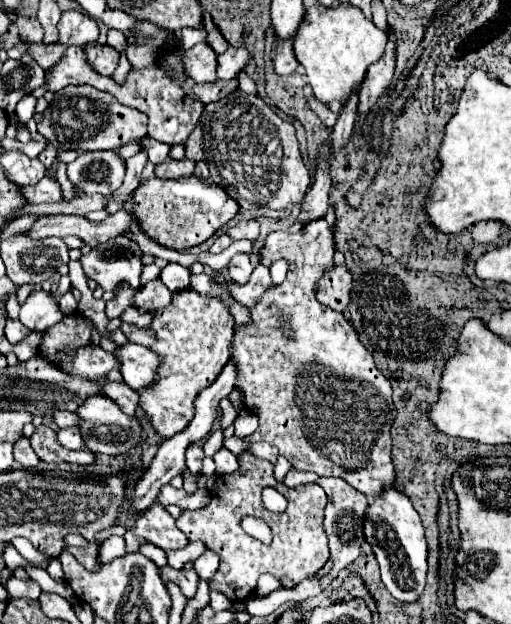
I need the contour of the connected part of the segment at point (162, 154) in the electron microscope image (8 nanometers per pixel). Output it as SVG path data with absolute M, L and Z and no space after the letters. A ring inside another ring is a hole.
M140 138L140 144L142 144L142 152L148 154L148 160L154 162L154 164L160 164L164 160L168 160L168 152L170 152L170 146L166 144L160 144L152 138Z

